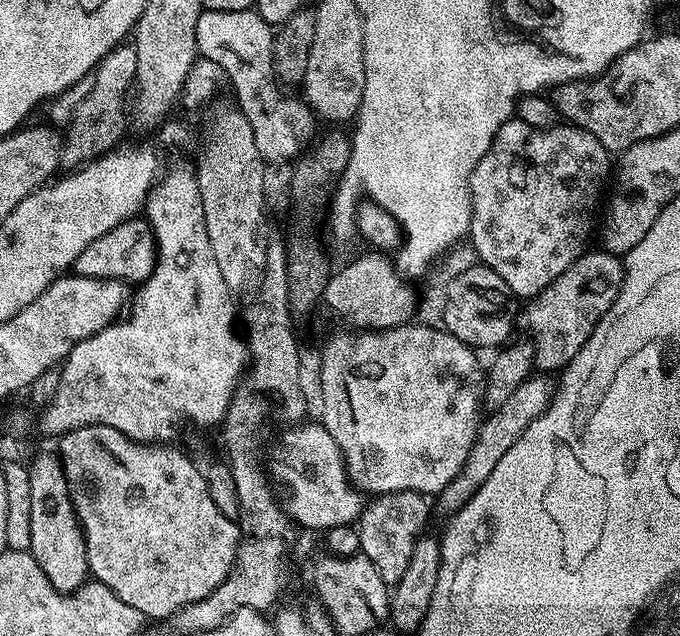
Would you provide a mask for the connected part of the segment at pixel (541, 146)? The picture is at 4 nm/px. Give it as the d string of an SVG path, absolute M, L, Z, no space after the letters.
M513 118L507 120L498 130L490 150L486 150L486 154L478 162L468 187L472 199L470 241L472 240L473 250L480 255L479 263L485 268L494 270L494 274L498 274L498 278L502 278L502 282L506 282L506 286L513 297L520 298L520 296L524 296L523 298L531 298L537 296L543 288L550 286L550 282L554 282L554 278L558 278L558 274L562 274L579 256L584 255L589 247L588 235L592 232L592 215L596 212L596 203L600 200L600 191L603 188L605 191L610 180L608 159L610 159L608 149L602 146L602 142L598 142L598 138L594 138L594 134L590 134L584 128L575 127L567 122L557 123L553 128L535 128L520 119Z

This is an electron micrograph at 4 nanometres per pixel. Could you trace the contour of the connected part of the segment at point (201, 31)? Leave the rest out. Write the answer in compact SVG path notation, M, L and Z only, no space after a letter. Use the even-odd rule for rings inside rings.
M201 11L196 31L196 50L201 57L213 60L221 67L227 81L232 82L236 90L236 98L240 102L238 110L250 122L250 130L254 130L254 142L260 151L261 160L272 164L284 164L295 161L302 152L312 144L317 135L317 117L311 108L304 103L299 95L283 96L281 85L275 74L274 54L272 53L274 39L273 25L266 23L260 17L259 11L246 12L205 12Z

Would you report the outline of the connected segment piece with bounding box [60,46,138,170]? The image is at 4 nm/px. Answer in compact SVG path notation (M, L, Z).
M117 46L96 65L94 75L88 84L88 93L81 104L77 104L70 123L66 128L64 136L64 149L60 155L60 163L68 170L79 170L85 165L99 160L102 156L107 156L109 152L117 147L116 142L124 136L124 124L126 128L126 104L124 108L124 99L129 99L136 83L136 71L138 70L138 58L136 57L135 47Z

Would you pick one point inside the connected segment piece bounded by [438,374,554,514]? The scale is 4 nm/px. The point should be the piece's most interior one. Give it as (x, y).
(493, 438)

